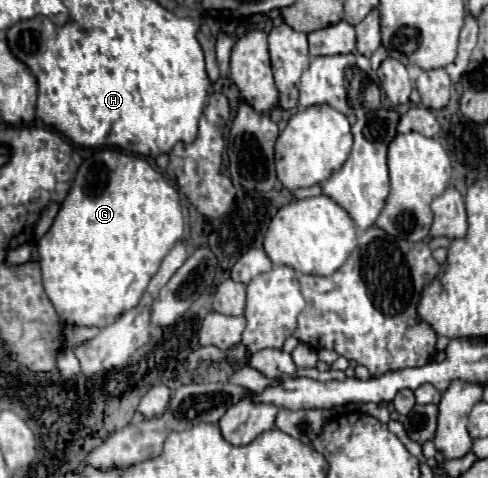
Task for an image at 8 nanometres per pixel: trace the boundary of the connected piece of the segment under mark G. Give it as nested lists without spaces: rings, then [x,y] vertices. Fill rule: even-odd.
[[[100,149],[80,165],[68,199],[60,205],[48,233],[36,243],[44,291],[62,323],[76,327],[108,327],[116,317],[140,303],[162,259],[180,237],[184,237],[184,217],[176,187],[142,157],[126,155],[116,149]]]

